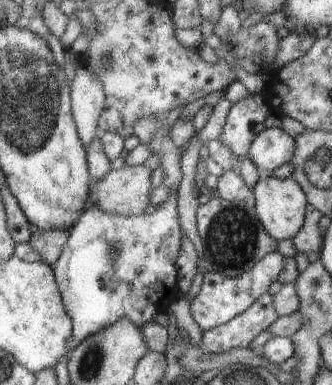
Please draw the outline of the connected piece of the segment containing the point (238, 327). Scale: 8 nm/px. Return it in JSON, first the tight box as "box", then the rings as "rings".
{"box":[201,293,277,353],"rings":[[[265,293],[249,309],[239,313],[201,337],[201,349],[207,353],[223,353],[235,347],[249,347],[251,341],[277,321],[274,297]]]}

